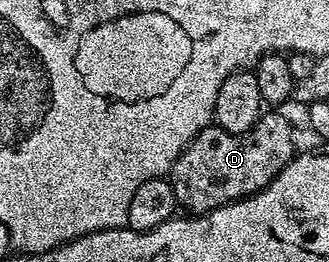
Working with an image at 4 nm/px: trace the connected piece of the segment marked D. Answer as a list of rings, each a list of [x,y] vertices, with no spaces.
[[[263,111],[256,126],[252,126],[252,130],[248,130],[244,134],[228,134],[228,130],[217,126],[200,130],[200,134],[196,134],[196,138],[192,138],[192,142],[183,150],[180,158],[176,158],[173,168],[168,173],[170,185],[178,199],[179,209],[187,208],[185,210],[187,213],[203,216],[204,213],[216,210],[220,206],[228,206],[232,202],[264,191],[280,174],[280,170],[284,170],[284,166],[288,166],[288,162],[296,155],[294,128],[290,125],[289,118],[281,116],[278,112],[281,111]]]

